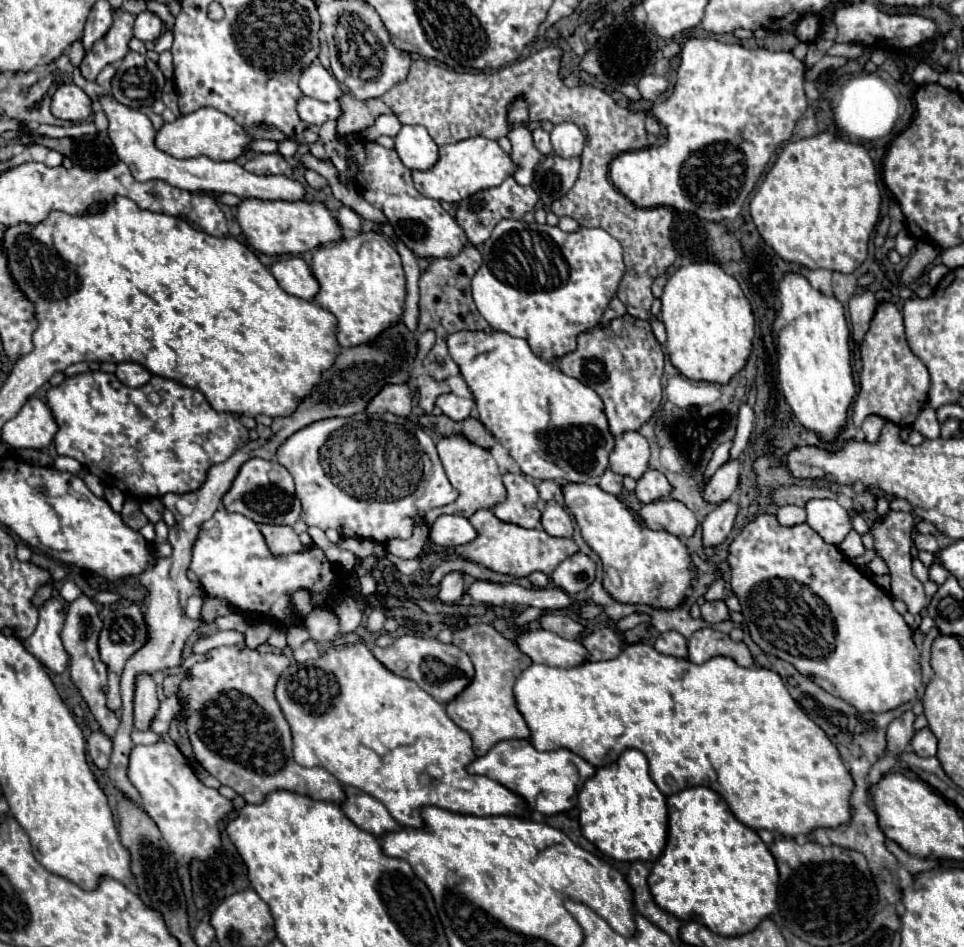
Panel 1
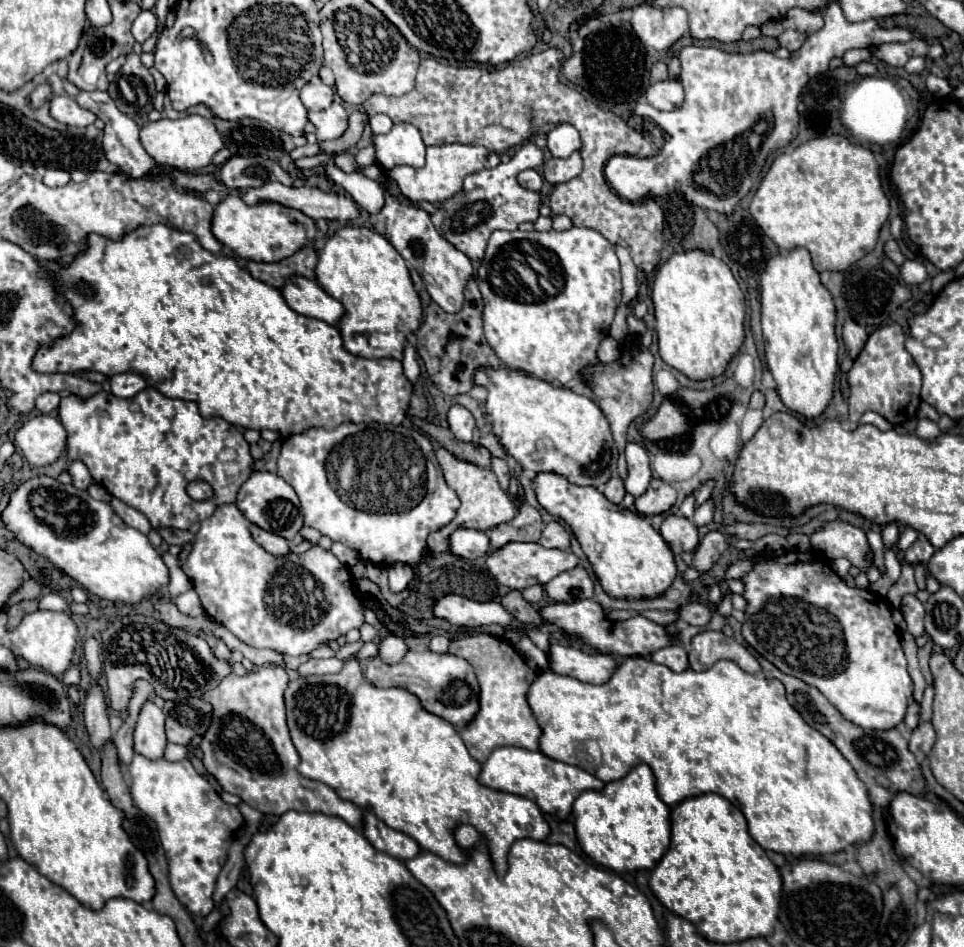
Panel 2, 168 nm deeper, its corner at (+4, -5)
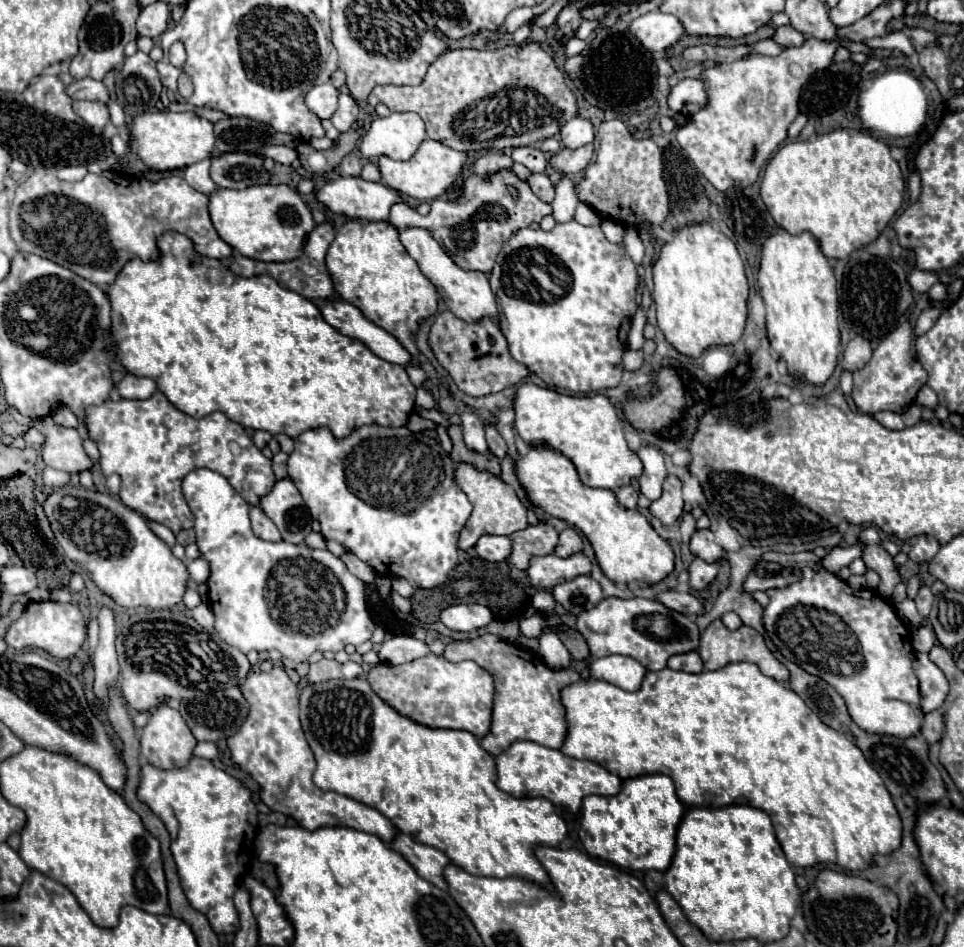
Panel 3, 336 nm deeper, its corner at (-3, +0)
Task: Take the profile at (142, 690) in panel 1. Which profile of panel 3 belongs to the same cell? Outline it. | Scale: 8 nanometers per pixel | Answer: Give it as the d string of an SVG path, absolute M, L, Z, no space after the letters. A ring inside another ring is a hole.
M167 704L151 714L141 734L141 754L159 770L187 766L193 756L193 746L197 746L197 740L187 722L181 718L179 710L173 710Z

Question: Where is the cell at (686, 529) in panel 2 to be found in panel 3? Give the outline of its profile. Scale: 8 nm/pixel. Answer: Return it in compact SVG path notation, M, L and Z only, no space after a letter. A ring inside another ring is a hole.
M697 530L691 538L689 548L697 558L705 562L719 562L725 558L725 550L719 544L715 544L715 536L711 530Z

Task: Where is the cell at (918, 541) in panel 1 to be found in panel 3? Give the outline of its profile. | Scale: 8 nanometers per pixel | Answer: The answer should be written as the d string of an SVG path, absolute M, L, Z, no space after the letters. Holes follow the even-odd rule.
M919 536L915 540L911 552L909 552L909 558L913 562L919 562L919 564L921 562L929 562L937 554L939 548L941 548L941 544L935 538L931 538L931 536Z

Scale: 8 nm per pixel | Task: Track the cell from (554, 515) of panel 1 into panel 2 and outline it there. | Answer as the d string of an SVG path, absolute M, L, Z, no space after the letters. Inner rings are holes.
M550 521L542 531L540 545L556 547L556 549L568 549L570 547L570 533L558 521Z

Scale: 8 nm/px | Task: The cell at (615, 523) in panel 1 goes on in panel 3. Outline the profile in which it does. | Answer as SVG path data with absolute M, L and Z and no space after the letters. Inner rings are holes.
M547 444L529 446L527 454L515 460L515 474L535 506L543 508L549 516L575 524L575 528L587 536L595 550L595 558L609 580L619 584L639 580L657 584L673 570L673 548L651 528L647 518L637 510L621 506L611 490L581 484L573 462L561 452Z

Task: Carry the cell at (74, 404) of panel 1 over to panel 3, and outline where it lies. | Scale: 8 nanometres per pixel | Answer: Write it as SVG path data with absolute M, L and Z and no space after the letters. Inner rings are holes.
M155 392L149 400L119 400L111 402L107 400L101 406L87 408L85 424L89 430L89 438L97 442L101 452L101 470L105 476L119 474L123 480L121 486L121 502L129 506L131 510L143 514L149 520L161 522L167 528L171 528L175 534L181 530L193 528L193 514L187 508L187 502L181 492L181 480L197 468L209 468L219 472L227 478L227 482L245 498L247 504L255 506L259 500L273 490L277 478L271 476L271 460L261 454L261 450L253 444L253 440L247 436L245 428L237 422L231 422L225 414L213 412L205 418L191 418L185 412L177 410L161 392Z

